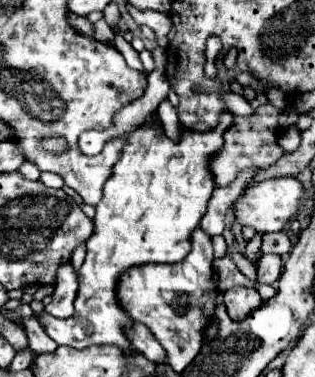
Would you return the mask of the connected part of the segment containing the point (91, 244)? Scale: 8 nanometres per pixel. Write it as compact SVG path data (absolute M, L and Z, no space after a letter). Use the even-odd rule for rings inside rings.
M224 112L220 116L220 124L216 130L208 134L196 134L196 132L182 132L180 142L174 146L172 140L166 136L158 136L152 128L140 128L134 130L128 138L128 146L124 146L122 158L114 164L114 174L104 186L104 196L96 204L96 216L94 216L94 234L86 242L86 260L78 272L78 294L74 304L74 316L68 320L58 318L44 318L44 330L56 344L66 344L72 348L88 348L88 346L104 346L112 344L122 350L122 354L130 356L134 352L128 336L124 334L134 320L128 316L128 312L118 302L118 280L120 276L134 268L148 262L154 264L174 264L188 256L192 246L192 232L200 224L202 216L206 214L208 200L214 192L214 180L208 170L208 158L222 148L222 132L232 124L232 112Z

